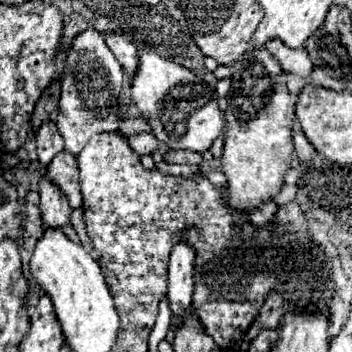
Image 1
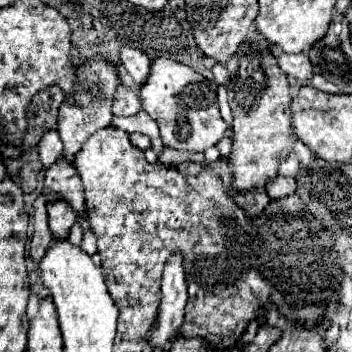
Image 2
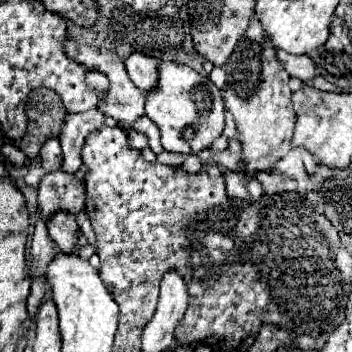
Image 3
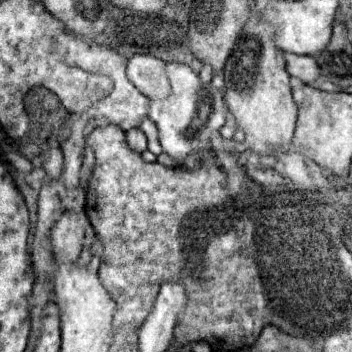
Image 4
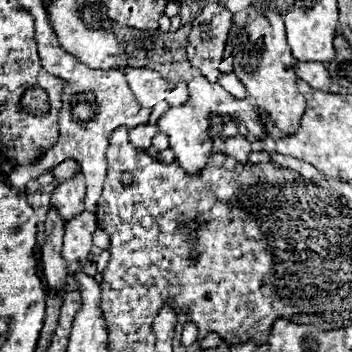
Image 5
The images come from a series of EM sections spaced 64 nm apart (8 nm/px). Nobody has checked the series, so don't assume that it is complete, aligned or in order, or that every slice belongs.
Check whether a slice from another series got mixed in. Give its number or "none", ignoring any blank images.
none

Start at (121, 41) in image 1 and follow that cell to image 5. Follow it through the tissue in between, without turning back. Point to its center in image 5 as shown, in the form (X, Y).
(149, 89)

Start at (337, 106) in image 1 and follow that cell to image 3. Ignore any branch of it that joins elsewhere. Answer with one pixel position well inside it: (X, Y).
(330, 126)

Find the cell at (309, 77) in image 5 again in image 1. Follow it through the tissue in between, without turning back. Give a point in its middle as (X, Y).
(298, 62)

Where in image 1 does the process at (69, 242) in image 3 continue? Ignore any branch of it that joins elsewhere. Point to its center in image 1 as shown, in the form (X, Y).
(56, 210)

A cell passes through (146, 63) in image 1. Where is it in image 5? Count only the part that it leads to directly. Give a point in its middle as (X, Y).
(187, 122)

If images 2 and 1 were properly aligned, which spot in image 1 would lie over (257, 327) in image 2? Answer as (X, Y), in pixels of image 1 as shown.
(261, 331)

